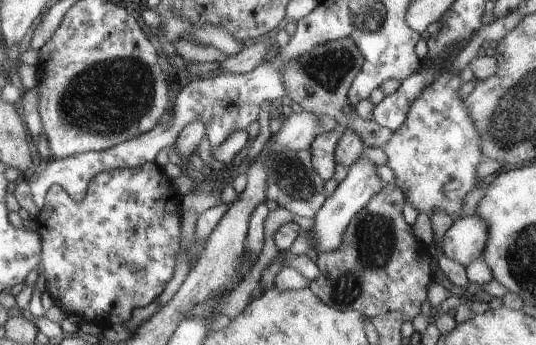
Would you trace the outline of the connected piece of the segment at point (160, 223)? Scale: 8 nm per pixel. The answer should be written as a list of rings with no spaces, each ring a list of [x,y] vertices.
[[[148,162],[133,168],[120,168],[111,171],[103,171],[95,175],[89,183],[87,193],[81,201],[76,201],[67,194],[59,185],[53,185],[49,189],[44,207],[35,219],[37,223],[37,232],[41,241],[41,262],[43,265],[43,275],[46,278],[45,291],[49,292],[55,305],[66,308],[69,312],[82,318],[82,323],[100,324],[107,327],[120,324],[131,319],[133,311],[136,308],[148,306],[164,291],[165,285],[173,277],[175,269],[175,257],[181,253],[181,217],[183,209],[180,203],[180,196],[175,192],[171,179],[167,177],[164,169],[159,167],[156,162]]]

